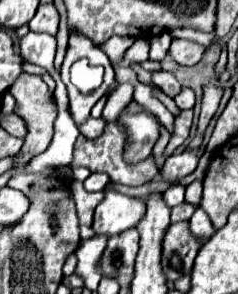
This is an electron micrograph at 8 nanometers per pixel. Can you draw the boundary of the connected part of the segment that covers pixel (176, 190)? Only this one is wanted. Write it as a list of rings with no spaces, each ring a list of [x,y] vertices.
[[[172,185],[168,190],[160,195],[169,207],[174,207],[184,201],[184,193],[185,187],[181,185]]]

